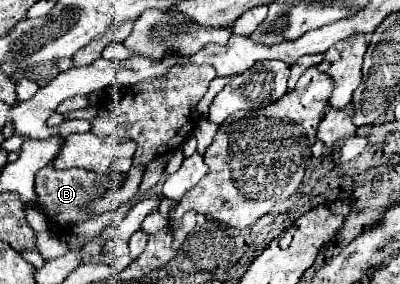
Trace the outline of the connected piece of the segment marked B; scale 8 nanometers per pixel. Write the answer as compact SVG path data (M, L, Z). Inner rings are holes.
M50 162L36 174L36 196L38 196L36 208L46 216L54 234L68 236L74 230L74 226L88 222L96 216L94 212L88 210L88 204L106 194L106 188L104 188L106 182L108 182L108 176L90 172L84 168L58 170L54 168L54 162Z

